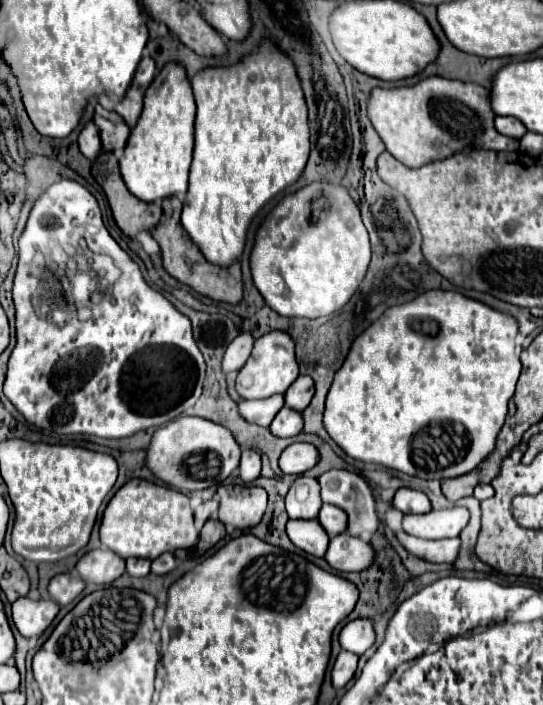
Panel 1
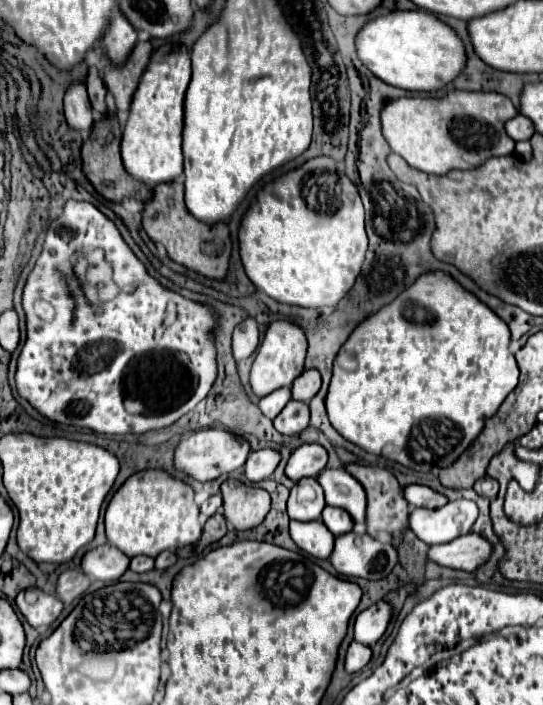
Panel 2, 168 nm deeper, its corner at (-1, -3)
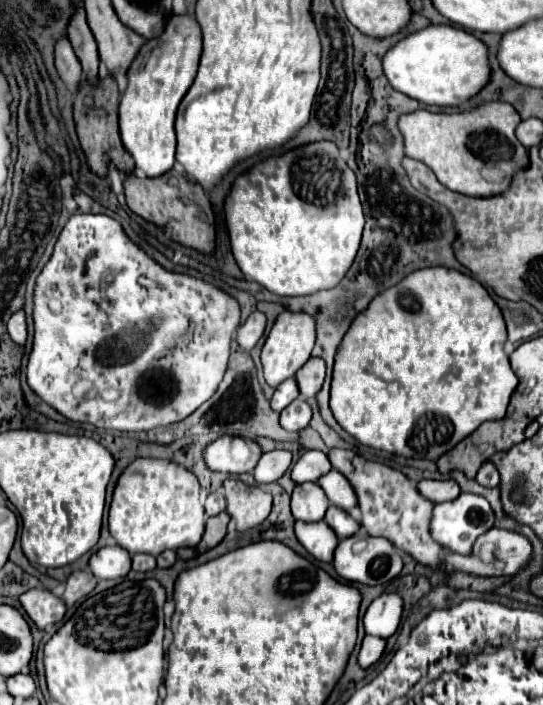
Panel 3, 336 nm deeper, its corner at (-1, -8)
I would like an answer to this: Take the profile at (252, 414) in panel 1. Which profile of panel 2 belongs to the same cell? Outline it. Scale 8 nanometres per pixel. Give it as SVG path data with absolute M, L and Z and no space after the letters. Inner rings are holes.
M282 387L282 389L278 389L278 391L274 391L274 393L266 395L266 397L262 397L260 403L258 403L258 407L260 407L262 415L266 415L268 419L274 419L286 407L288 401L290 401L290 389Z

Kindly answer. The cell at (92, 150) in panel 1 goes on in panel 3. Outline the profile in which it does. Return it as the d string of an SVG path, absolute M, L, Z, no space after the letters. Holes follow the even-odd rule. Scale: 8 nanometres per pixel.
M62 36L60 40L56 40L54 56L56 56L56 68L60 72L60 78L68 84L68 90L74 94L82 80L82 66L74 54L74 48L68 36Z

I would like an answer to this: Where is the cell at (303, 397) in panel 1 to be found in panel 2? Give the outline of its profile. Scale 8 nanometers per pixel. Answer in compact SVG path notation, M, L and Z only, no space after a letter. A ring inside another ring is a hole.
M306 369L294 383L292 383L292 399L310 403L310 399L318 393L320 389L320 373L316 369Z

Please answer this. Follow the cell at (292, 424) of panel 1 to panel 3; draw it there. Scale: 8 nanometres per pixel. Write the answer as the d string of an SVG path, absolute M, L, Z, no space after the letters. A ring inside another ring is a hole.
M296 398L292 404L288 404L280 412L280 426L288 432L298 432L308 426L310 418L312 418L312 410L310 410L308 402L302 398Z

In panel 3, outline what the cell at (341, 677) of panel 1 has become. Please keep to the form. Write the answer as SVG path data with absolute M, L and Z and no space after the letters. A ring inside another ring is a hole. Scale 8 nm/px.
M366 636L364 642L362 642L362 648L360 648L360 654L358 654L358 664L362 668L368 668L370 664L374 664L382 656L384 648L386 648L386 640L384 638Z

